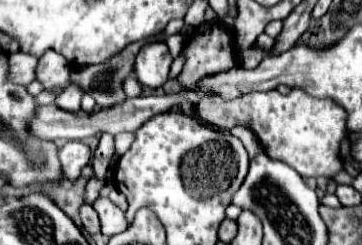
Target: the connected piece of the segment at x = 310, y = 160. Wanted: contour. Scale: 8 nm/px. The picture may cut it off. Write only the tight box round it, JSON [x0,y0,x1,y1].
[192,89,346,177]

